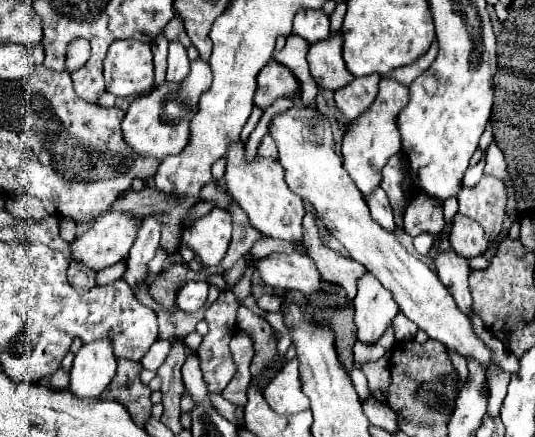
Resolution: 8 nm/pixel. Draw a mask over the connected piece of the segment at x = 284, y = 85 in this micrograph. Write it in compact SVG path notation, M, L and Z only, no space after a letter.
M271 59L267 67L261 69L257 77L257 91L255 91L255 105L261 109L267 109L273 101L281 97L295 97L299 99L299 83L287 67Z

